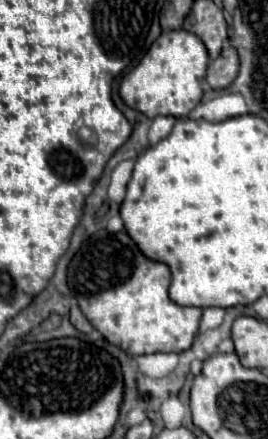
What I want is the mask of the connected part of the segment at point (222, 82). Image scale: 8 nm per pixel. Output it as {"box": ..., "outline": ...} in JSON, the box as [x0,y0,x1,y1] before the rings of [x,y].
{"box":[207,46,239,90],"outline":[[[225,46],[219,54],[219,58],[211,60],[209,62],[209,68],[207,68],[207,84],[213,88],[213,90],[223,90],[227,88],[235,76],[237,76],[237,70],[239,70],[239,58],[237,58],[237,50],[233,46]]]}

